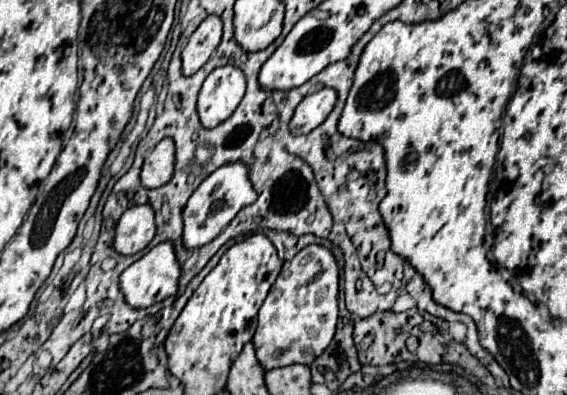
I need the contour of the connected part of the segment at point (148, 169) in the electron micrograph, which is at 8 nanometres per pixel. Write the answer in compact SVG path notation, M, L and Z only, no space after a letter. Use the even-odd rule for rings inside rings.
M164 138L146 156L140 178L146 188L160 188L172 180L172 174L174 174L174 142L172 138Z

